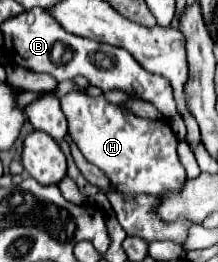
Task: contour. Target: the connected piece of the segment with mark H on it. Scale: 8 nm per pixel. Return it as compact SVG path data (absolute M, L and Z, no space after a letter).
M71 92L61 98L61 110L69 122L69 136L79 146L81 154L99 166L111 184L125 194L151 194L175 192L185 182L185 168L177 158L177 138L163 120L145 120L131 114L117 104L107 102L103 96L87 96Z

